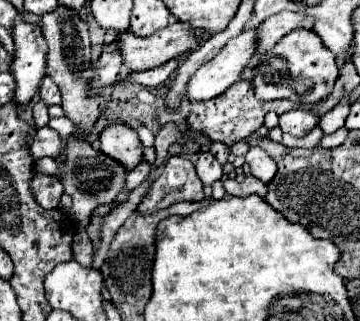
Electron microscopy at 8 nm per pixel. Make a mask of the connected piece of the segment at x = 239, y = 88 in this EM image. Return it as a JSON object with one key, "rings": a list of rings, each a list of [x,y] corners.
{"rings":[[[237,81],[237,85],[231,85],[215,99],[193,101],[187,115],[187,127],[207,135],[211,141],[221,141],[231,147],[235,141],[251,137],[263,125],[263,119],[269,111],[275,111],[275,101],[259,101],[253,93],[251,81]]]}

